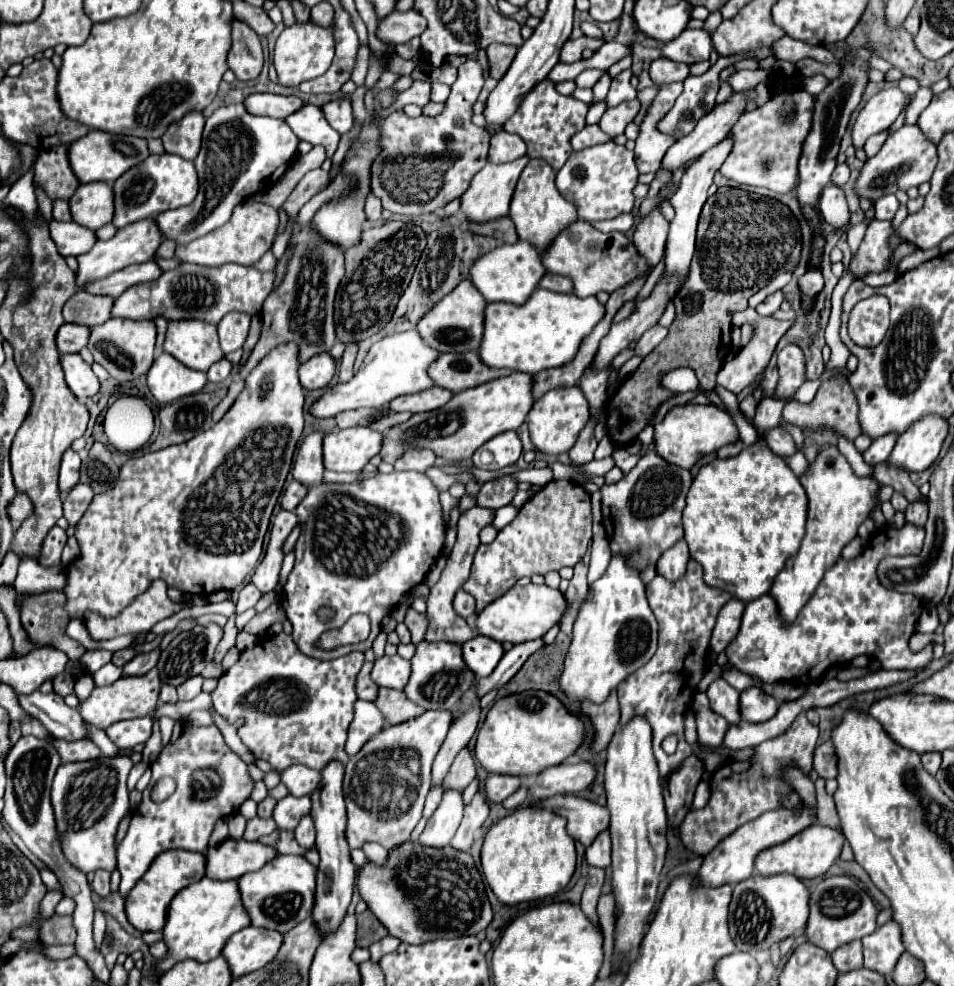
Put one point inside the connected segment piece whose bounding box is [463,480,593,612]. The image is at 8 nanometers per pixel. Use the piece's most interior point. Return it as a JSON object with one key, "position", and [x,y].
{"position":[553,529]}

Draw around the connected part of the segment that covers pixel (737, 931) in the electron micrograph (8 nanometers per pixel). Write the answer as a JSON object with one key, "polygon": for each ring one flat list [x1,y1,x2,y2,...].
{"polygon":[[791,874,761,876,751,878,733,886,733,898,729,904,729,934,737,950,755,954,767,950,773,942,781,942,797,930,805,930,809,916,809,890,805,884]]}

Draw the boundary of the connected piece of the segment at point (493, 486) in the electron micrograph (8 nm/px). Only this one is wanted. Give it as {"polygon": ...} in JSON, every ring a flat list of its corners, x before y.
{"polygon":[[503,476,499,480,487,482,479,490,477,504,487,506,487,508,495,508,495,510,501,506,507,506,517,492,517,484,519,482,513,476]]}

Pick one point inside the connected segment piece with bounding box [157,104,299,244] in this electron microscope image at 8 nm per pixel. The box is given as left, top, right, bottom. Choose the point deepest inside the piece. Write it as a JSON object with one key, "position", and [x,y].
{"position":[242,155]}

